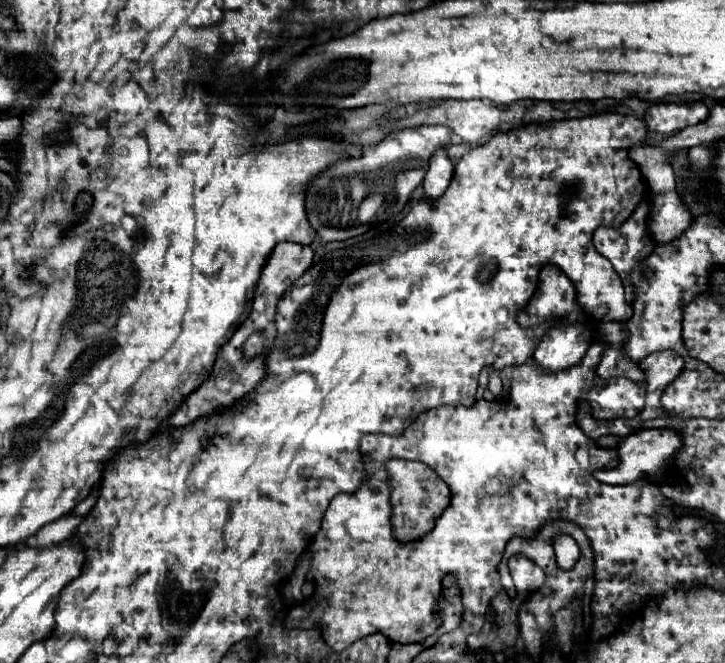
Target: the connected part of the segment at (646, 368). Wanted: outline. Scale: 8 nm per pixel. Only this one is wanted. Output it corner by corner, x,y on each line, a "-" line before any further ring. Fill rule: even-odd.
650,354
640,360
638,366
647,379
646,405
656,408
659,416
664,416
665,410
660,403
660,395
667,384
672,382
672,378
676,378
682,370
682,358
676,354

